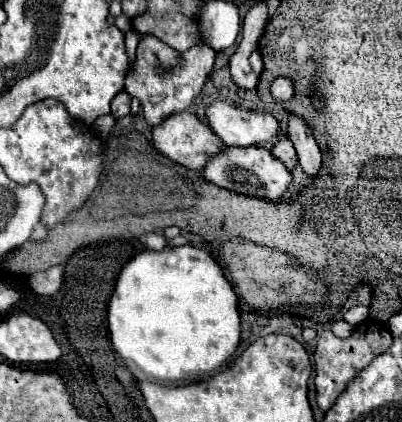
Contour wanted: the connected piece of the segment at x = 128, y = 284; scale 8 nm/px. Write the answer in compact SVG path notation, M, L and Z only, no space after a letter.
M191 245L137 253L121 269L115 281L107 307L107 327L113 349L121 357L131 359L147 375L163 381L185 381L221 367L237 351L241 337L237 295L233 295L233 287L229 287L229 281L213 257Z

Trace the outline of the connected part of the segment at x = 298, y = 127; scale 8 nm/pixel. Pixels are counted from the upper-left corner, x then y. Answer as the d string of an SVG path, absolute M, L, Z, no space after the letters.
M289 113L289 117L287 117L287 137L297 151L299 165L313 179L321 169L321 151L319 151L319 145L315 141L315 137L313 137L311 127L299 115Z

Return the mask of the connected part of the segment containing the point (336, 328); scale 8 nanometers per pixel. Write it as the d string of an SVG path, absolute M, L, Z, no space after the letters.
M343 319L335 321L331 326L331 331L339 338L345 339L354 331L354 327Z

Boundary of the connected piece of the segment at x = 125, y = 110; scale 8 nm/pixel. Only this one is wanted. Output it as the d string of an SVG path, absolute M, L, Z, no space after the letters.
M127 91L117 93L117 97L113 97L113 101L111 101L111 115L113 115L115 119L129 115L129 105L131 105L129 93L127 93Z

